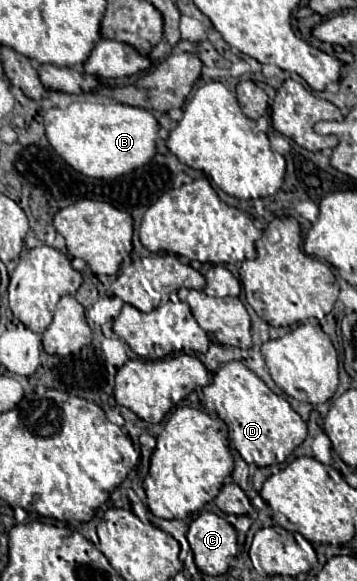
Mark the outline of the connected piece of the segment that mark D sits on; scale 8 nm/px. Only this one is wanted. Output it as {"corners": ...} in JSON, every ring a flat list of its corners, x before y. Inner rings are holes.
{"corners":[[229,361,221,365,213,373,213,379,203,393,207,401,213,401,217,415,227,423,229,439,247,463,255,463,257,467,283,463,307,437,307,427,299,413,295,413,283,397,275,395,241,361]]}

